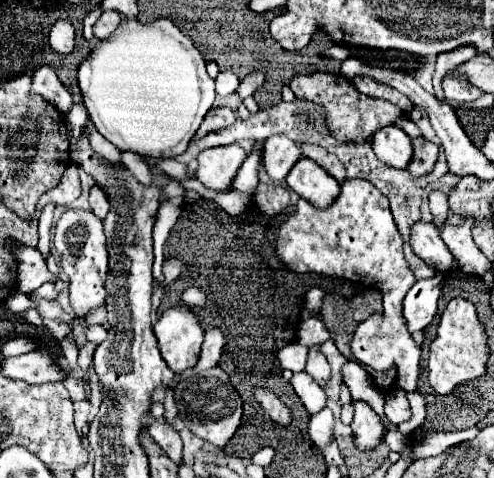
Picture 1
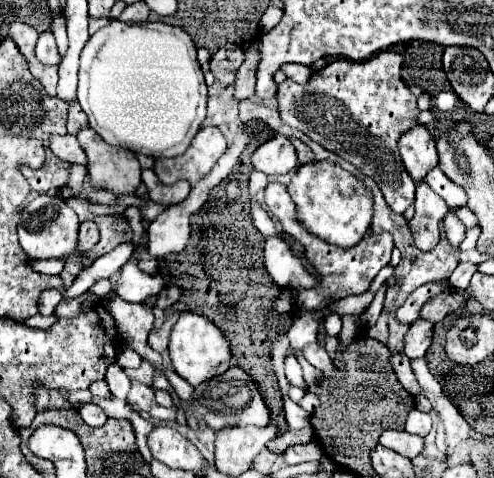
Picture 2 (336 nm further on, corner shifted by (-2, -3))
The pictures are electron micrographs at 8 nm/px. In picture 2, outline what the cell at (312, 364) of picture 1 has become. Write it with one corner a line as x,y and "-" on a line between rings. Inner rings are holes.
299,352
297,354
297,360
299,360
299,364
301,364
301,368
303,368
303,376
305,376
305,382
311,386
311,384
315,384
319,378
321,378
321,372
319,370
315,370
305,358
303,358
303,354

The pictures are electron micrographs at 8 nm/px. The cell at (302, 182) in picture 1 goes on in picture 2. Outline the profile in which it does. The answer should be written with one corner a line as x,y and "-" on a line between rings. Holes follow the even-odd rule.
325,160
299,166
297,174
289,184
289,194
297,204
297,216
303,226
323,238
329,244
351,248
355,246
371,226
373,214
373,196
371,190
365,188
351,172
343,170
337,164
329,164

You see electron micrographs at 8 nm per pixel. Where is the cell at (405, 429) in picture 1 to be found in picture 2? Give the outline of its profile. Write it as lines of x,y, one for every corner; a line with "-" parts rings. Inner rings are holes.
393,428
383,430
383,434
379,436
379,444
393,448
395,452
403,454
405,458
415,458
423,450
423,438
413,436
405,430
403,432
393,430

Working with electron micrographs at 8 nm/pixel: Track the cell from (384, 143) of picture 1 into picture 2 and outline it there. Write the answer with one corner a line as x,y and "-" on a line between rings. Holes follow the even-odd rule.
415,126
399,138
399,152
409,176
419,182
425,174
437,166
435,138
425,126

